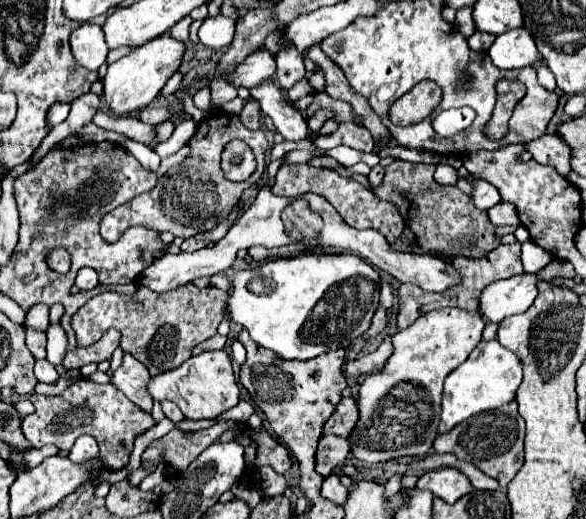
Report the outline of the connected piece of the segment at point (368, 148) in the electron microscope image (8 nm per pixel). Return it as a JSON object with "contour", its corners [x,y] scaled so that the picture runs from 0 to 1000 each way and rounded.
{"contour":[[[584,235],[570,258],[538,262],[534,272],[541,283],[553,289],[580,281],[580,277],[590,277],[618,293],[635,293],[638,285],[638,270],[631,254],[608,235]]]}

